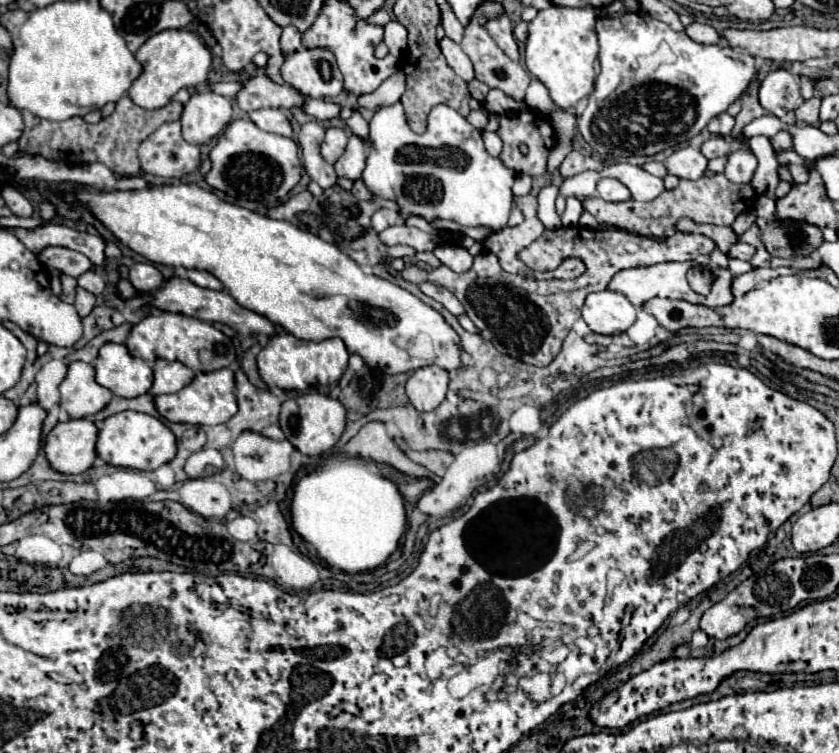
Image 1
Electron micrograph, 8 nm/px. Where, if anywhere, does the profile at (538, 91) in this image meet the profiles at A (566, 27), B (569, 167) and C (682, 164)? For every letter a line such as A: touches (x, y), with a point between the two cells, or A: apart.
A: touches (547, 90)
B: apart
C: apart

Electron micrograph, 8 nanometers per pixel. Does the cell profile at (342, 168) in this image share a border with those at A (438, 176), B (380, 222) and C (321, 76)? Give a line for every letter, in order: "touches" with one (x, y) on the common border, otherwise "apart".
A: touches (365, 162)
B: apart
C: apart

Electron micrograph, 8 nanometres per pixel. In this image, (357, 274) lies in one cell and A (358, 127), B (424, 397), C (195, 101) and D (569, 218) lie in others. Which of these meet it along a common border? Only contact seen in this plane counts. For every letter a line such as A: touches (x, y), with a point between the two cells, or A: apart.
A: apart
B: touches (430, 364)
C: apart
D: apart

